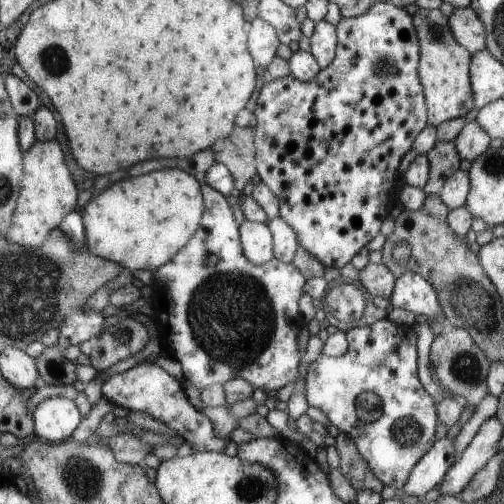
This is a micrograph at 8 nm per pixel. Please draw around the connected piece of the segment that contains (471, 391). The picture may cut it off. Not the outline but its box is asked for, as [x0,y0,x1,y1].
[430,327,492,406]

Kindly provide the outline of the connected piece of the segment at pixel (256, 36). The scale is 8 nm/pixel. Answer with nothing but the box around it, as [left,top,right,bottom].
[248,17,280,68]

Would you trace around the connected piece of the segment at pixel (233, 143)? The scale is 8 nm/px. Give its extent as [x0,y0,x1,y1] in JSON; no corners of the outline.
[214,125,257,193]

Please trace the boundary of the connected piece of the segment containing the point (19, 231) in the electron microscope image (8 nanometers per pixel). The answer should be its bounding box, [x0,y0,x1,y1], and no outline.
[6,140,78,248]

